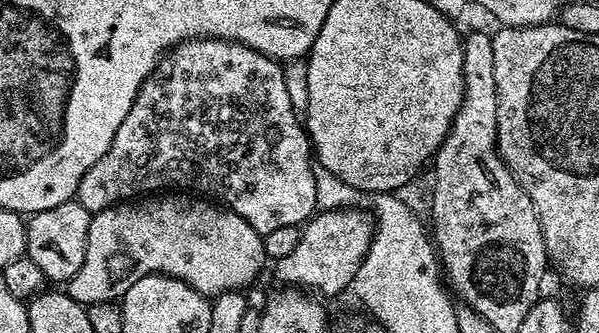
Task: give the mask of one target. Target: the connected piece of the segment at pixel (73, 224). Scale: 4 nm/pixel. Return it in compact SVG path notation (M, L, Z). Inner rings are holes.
M77 199L49 207L49 211L30 214L27 221L27 256L41 267L41 271L45 271L48 282L66 283L77 275L77 271L81 271L92 216Z

